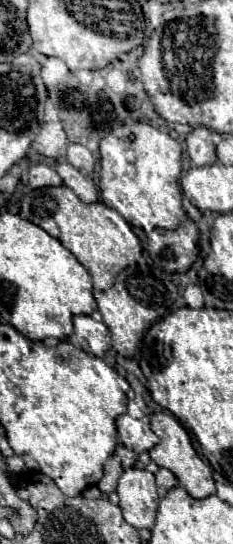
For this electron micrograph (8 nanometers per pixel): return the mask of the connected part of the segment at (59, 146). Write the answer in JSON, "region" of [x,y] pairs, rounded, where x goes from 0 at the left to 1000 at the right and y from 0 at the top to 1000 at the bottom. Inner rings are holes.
{"region":[[[253,221],[236,224],[193,224],[176,232],[176,243],[167,250],[142,257],[142,272],[202,287],[202,290],[227,290],[227,294],[253,294],[253,290],[279,290],[288,283],[288,246],[270,239],[270,228]]]}

